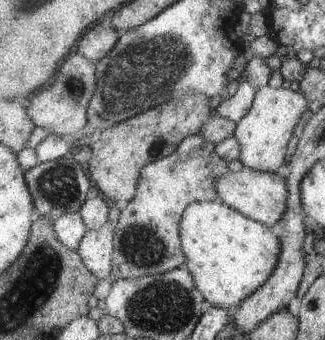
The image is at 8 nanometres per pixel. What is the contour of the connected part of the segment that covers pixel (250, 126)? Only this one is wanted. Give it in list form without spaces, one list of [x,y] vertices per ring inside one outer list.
[[[269,85],[258,90],[253,107],[246,118],[237,122],[235,137],[242,145],[239,160],[246,167],[259,171],[278,172],[288,158],[288,144],[294,138],[296,124],[309,109],[308,99],[298,90],[273,88]]]

